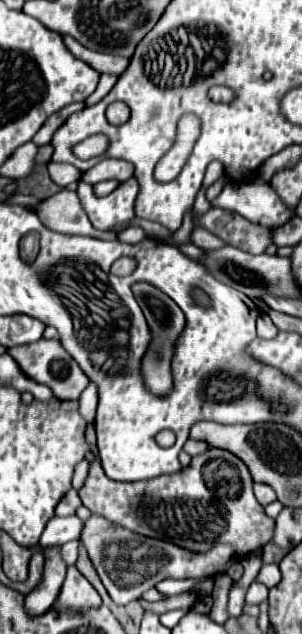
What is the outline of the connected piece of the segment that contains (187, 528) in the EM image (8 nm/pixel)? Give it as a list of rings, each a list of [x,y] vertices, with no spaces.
[[[94,425],[86,427],[86,441],[94,453],[94,461],[78,493],[90,511],[104,515],[112,523],[146,537],[170,541],[192,553],[206,553],[216,543],[226,543],[234,549],[238,559],[270,541],[274,519],[266,517],[262,505],[256,501],[248,467],[230,451],[208,449],[192,457],[192,463],[174,475],[138,483],[116,483],[106,477],[100,465]]]

